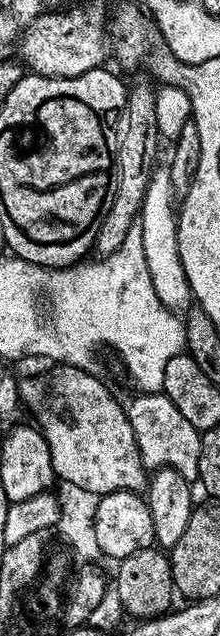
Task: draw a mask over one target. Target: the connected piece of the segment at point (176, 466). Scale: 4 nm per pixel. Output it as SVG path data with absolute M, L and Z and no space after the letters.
M138 394L131 403L127 403L127 414L129 423L132 426L133 435L136 437L138 451L141 454L143 466L148 470L155 470L160 467L171 467L174 471L180 472L182 476L191 482L197 481L199 472L200 440L201 431L197 430L168 400L166 394Z

